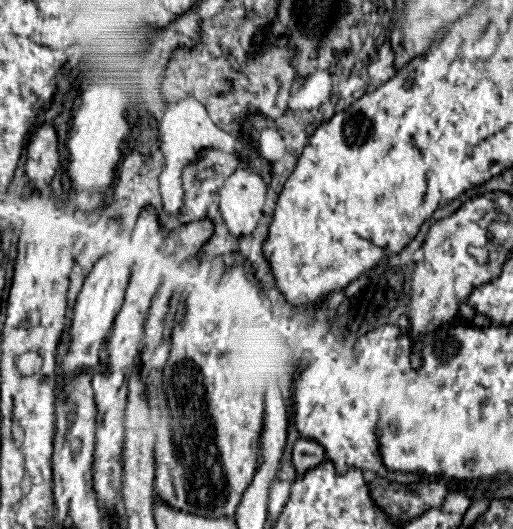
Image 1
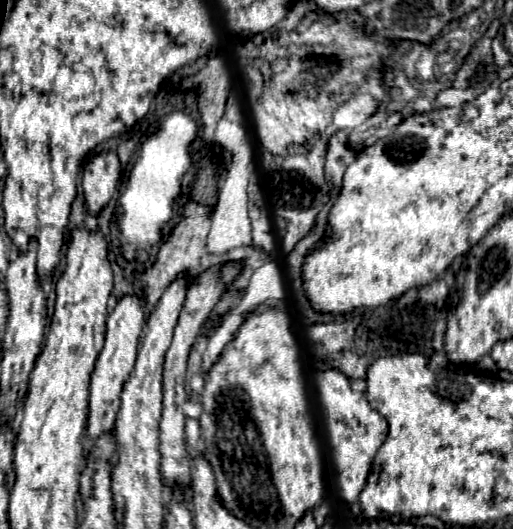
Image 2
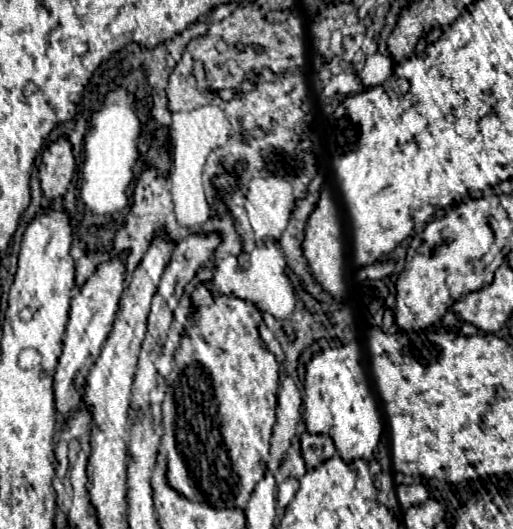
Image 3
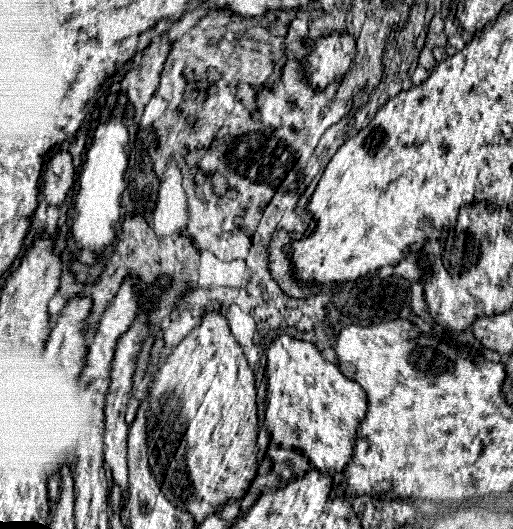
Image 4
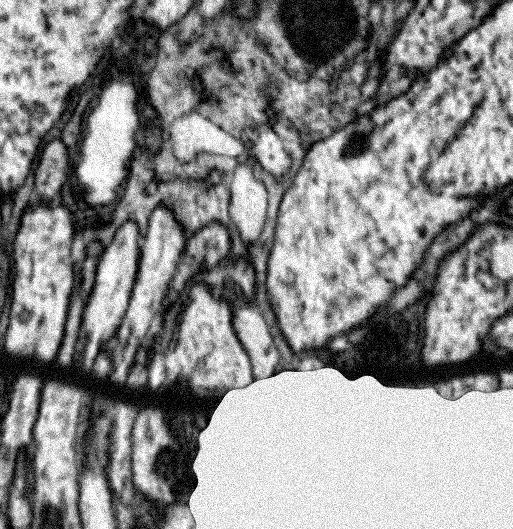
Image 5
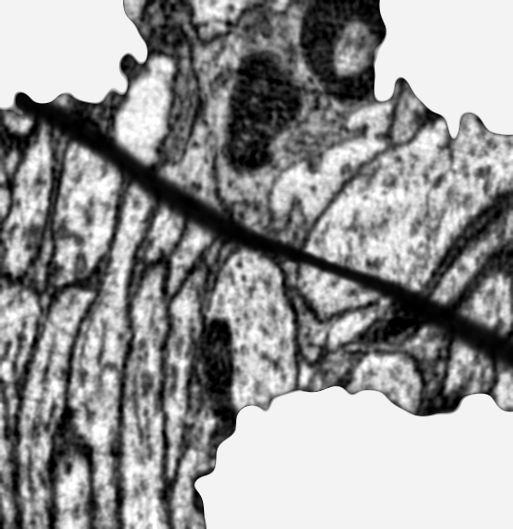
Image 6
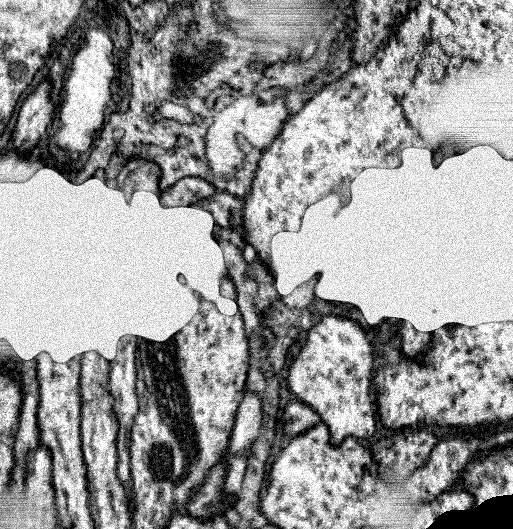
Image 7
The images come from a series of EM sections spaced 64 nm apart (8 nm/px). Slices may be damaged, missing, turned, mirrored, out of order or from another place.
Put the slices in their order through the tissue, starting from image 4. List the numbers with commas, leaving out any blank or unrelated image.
4, 2, 3, 1, 5, 7, 6

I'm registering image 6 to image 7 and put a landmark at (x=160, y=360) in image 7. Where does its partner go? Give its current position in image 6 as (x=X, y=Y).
(x=216, y=379)

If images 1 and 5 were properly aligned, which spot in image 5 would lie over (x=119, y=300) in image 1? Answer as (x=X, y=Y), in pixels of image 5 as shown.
(x=119, y=322)

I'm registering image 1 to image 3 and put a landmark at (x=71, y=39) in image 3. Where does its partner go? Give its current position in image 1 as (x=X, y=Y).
(x=56, y=38)

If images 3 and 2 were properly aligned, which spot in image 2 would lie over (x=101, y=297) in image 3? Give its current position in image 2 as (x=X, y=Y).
(x=135, y=301)

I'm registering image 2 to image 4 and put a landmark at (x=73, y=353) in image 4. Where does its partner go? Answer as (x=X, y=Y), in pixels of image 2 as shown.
(x=124, y=369)

